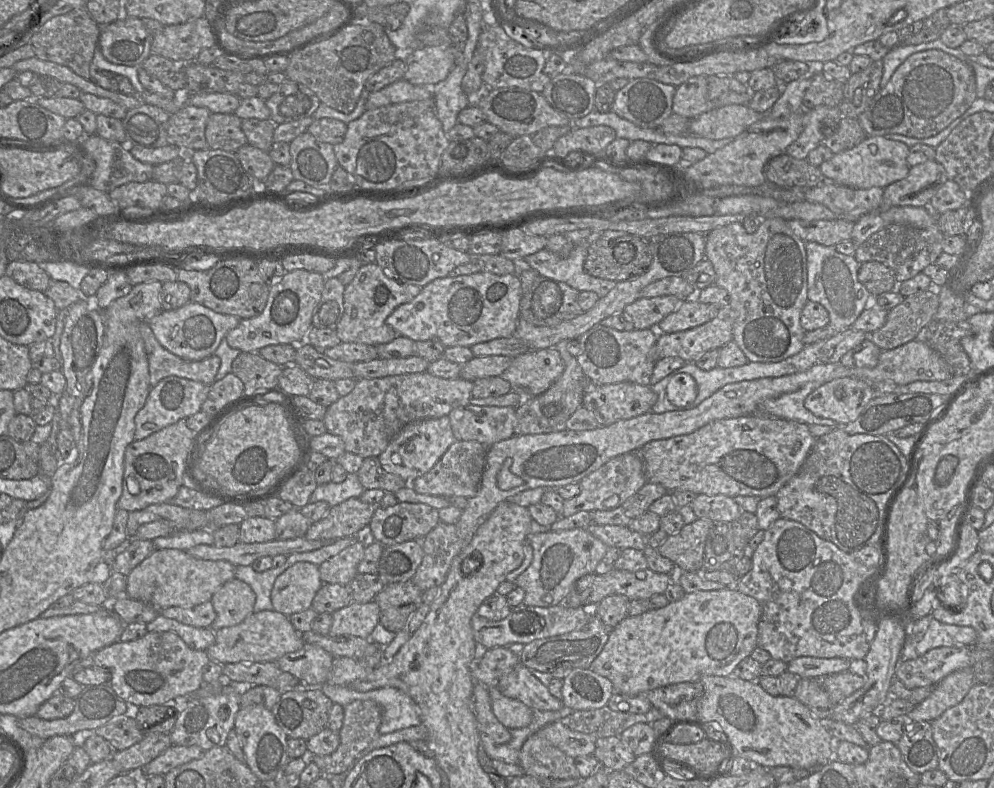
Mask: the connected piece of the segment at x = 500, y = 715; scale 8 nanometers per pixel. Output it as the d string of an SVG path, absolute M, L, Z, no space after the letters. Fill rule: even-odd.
M489 687L492 711L496 718L508 729L528 726L534 711L521 701L504 696L497 687Z

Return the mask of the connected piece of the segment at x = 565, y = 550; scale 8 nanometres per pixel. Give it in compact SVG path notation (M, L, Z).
M585 528L530 533L527 542L533 548L533 559L515 585L525 591L523 604L538 607L564 603L578 579L601 569L601 561L609 548Z

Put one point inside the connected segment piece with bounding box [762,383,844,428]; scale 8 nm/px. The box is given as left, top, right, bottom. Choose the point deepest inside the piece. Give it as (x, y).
(790, 406)

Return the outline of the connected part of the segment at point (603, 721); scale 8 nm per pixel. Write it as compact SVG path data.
M608 706L590 710L576 710L561 718L564 726L573 731L592 734L597 738L620 736L624 730L636 723L651 724L665 715L652 707L647 713L613 711Z

